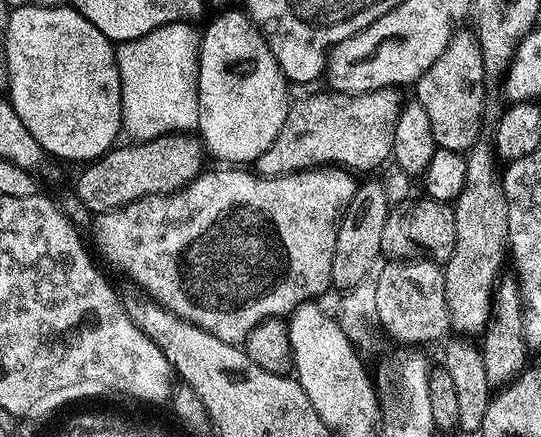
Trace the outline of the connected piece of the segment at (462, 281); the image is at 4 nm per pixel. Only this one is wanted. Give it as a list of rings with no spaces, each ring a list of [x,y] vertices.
[[[478,141],[472,146],[472,150],[466,155],[466,185],[462,193],[454,201],[456,209],[456,224],[458,233],[454,241],[454,253],[447,263],[443,264],[444,292],[446,293],[446,305],[448,306],[448,322],[453,332],[464,337],[479,336],[487,325],[491,315],[492,295],[498,286],[496,278],[500,275],[500,266],[506,263],[509,254],[508,246],[508,202],[504,192],[504,181],[501,172],[496,171],[497,156],[493,148]]]

